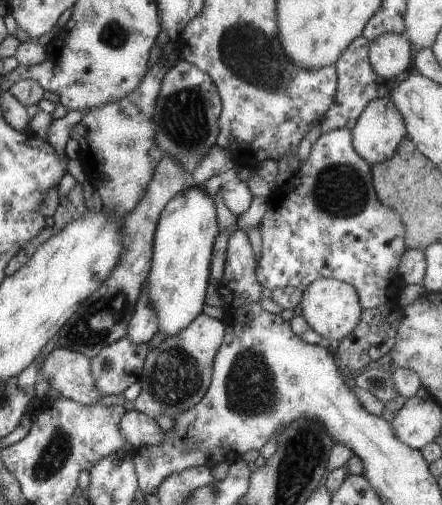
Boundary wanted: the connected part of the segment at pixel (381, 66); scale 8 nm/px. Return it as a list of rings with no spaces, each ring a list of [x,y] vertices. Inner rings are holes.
[[[383,33],[372,40],[369,47],[369,62],[381,78],[392,83],[406,71],[412,71],[414,48],[400,33]]]

